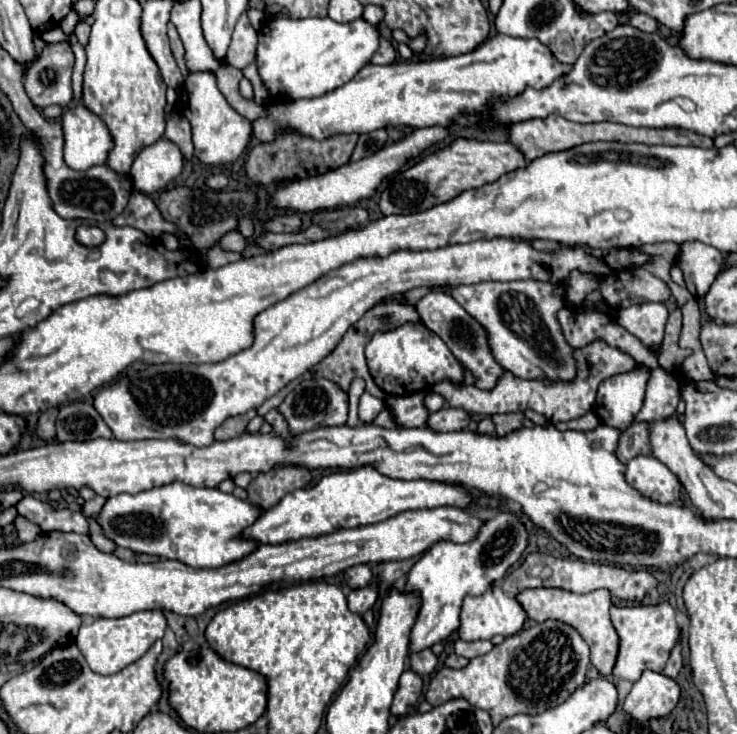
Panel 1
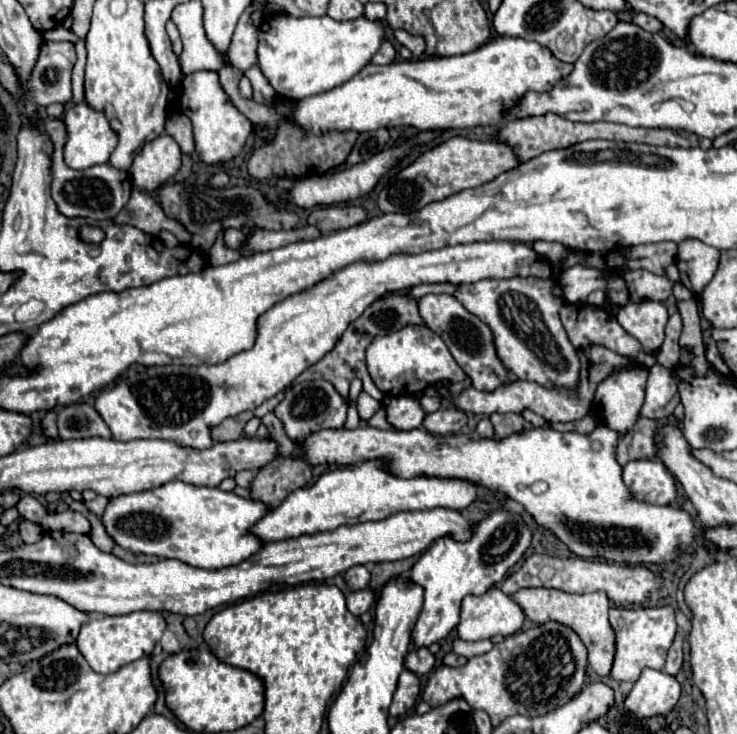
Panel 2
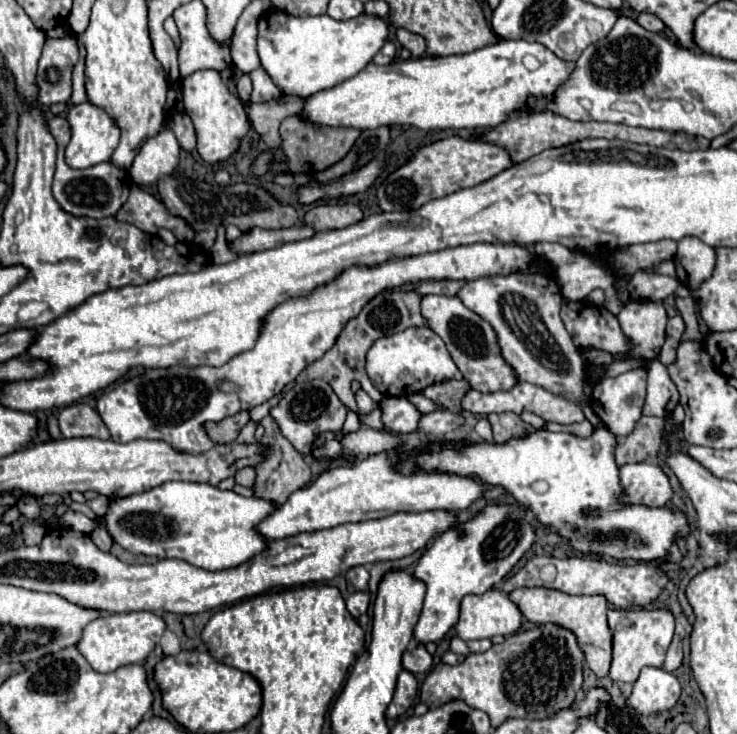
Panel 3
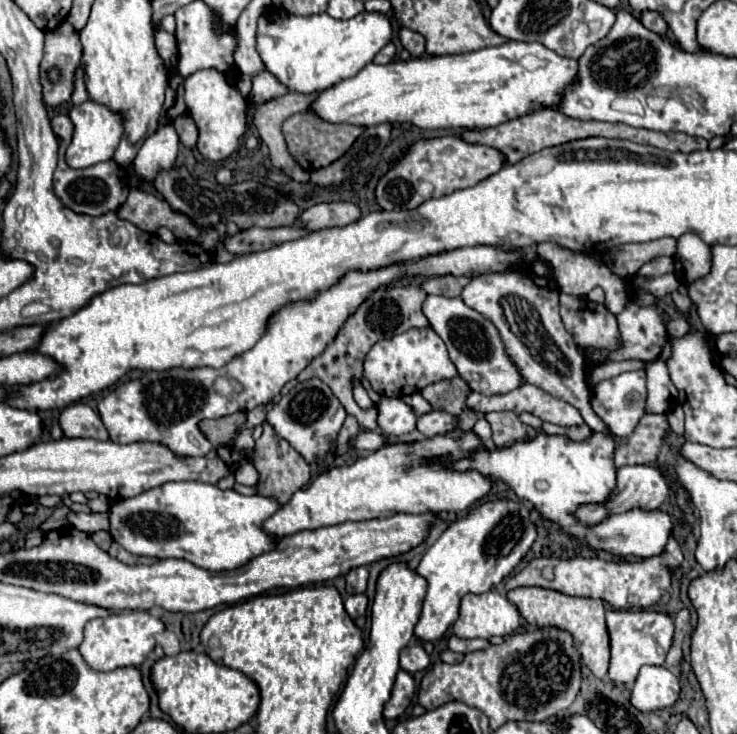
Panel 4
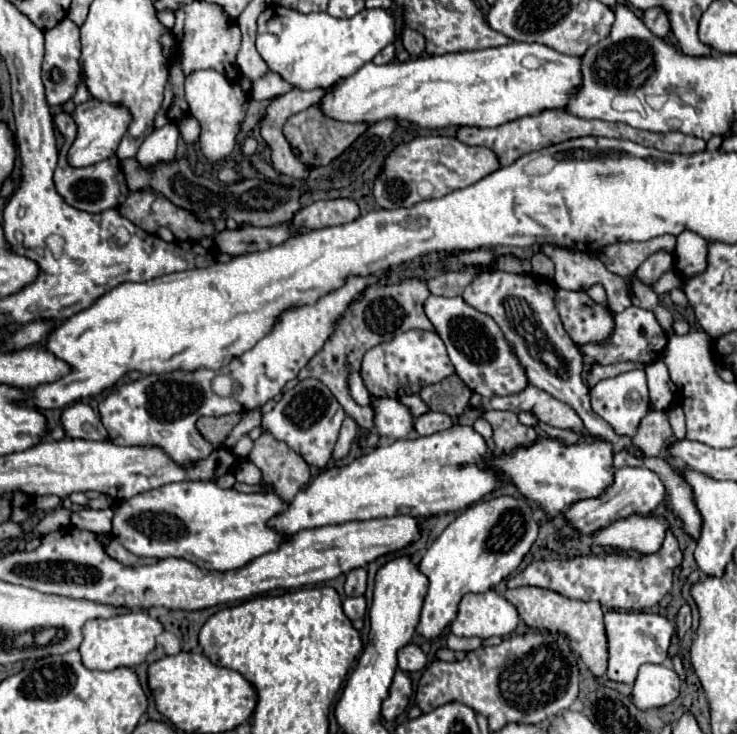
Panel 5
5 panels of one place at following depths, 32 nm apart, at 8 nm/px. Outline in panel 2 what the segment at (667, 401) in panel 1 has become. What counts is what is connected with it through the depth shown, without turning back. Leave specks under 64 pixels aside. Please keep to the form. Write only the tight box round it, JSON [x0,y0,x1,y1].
[640,362,678,420]

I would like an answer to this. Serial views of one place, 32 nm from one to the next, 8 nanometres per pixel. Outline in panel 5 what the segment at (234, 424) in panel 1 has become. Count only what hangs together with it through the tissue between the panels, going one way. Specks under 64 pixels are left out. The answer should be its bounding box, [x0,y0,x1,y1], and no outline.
[196,414,240,448]

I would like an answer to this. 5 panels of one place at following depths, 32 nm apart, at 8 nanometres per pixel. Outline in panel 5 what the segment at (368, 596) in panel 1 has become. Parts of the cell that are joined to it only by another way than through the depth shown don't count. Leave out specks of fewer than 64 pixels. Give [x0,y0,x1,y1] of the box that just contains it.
[342,596,366,620]

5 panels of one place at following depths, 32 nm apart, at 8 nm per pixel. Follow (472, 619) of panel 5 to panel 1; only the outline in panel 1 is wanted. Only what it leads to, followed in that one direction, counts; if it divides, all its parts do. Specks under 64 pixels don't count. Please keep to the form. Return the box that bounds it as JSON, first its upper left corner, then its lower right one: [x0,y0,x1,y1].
[458,586,526,640]

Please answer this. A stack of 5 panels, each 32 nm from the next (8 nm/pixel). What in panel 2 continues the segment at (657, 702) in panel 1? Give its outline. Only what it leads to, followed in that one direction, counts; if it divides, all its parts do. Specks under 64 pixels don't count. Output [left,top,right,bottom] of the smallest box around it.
[626,668,680,718]

